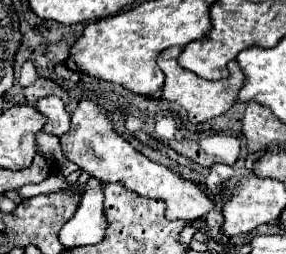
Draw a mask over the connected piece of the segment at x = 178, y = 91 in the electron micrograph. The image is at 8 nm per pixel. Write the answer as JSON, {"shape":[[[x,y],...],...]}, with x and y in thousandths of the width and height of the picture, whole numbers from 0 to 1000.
{"shape":[[[605,181],[605,189],[570,197],[570,205],[556,213],[556,228],[549,228],[556,268],[563,268],[563,276],[577,283],[577,299],[584,299],[584,307],[577,307],[577,339],[570,339],[570,386],[633,409],[633,417],[654,433],[654,449],[661,449],[661,480],[675,480],[675,488],[724,480],[724,472],[738,472],[738,465],[752,465],[752,457],[787,449],[787,441],[829,402],[829,362],[843,354],[850,315],[857,315],[857,299],[850,299],[850,283],[843,283],[843,268],[829,260],[829,244],[822,244],[822,236],[801,244],[801,299],[794,299],[794,307],[745,323],[745,315],[710,315],[710,307],[696,307],[689,291],[633,268],[626,244],[619,244],[619,220],[626,220],[626,213],[633,213],[633,189]]]}

